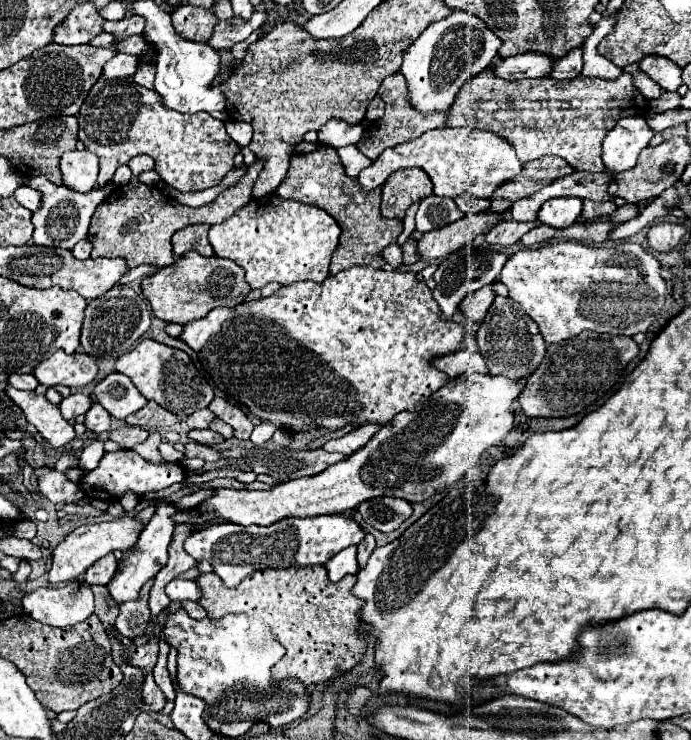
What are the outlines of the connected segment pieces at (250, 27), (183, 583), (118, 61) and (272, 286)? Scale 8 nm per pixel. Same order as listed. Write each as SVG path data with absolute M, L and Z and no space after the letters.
M260 10L256 14L250 16L250 20L242 20L238 16L230 18L230 20L220 20L214 30L212 36L208 40L208 46L212 48L230 48L232 44L238 44L242 40L246 40L254 30L258 30L262 26L262 22L268 18L266 10Z
M174 578L174 580L166 586L166 594L170 596L172 602L184 602L184 600L200 600L202 590L200 590L200 586L198 586L196 580Z
M116 54L106 66L104 66L104 76L108 80L112 78L128 78L134 76L138 68L138 58L130 56L130 54Z
M270 282L270 284L266 284L266 286L264 286L264 288L260 288L260 290L252 290L252 292L246 296L246 300L254 300L254 298L266 298L266 296L274 294L278 288L280 288L280 286L278 286L276 282Z

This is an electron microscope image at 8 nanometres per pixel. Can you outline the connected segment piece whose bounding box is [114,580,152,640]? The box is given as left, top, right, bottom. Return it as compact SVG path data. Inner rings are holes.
M148 580L142 586L140 598L136 602L126 602L120 608L120 614L116 618L116 630L126 636L128 640L144 634L146 624L150 620L150 608L148 608L148 596L150 596L150 588L152 588L152 580Z

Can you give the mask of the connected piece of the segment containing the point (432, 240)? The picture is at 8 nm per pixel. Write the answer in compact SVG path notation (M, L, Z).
M482 212L478 216L464 216L462 220L448 224L446 228L438 228L432 232L426 232L418 240L418 256L422 260L434 260L434 258L444 258L456 250L460 250L464 244L468 244L474 236L488 232L496 222L500 222L504 214L494 214L494 212Z

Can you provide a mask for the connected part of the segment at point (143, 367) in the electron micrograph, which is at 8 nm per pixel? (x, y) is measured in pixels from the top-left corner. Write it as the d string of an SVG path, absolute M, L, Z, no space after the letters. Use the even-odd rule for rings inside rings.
M142 340L132 352L122 354L116 360L116 372L126 374L146 400L158 402L162 408L174 412L180 418L186 418L196 410L208 408L214 398L210 384L206 382L206 378L198 376L198 370L194 368L188 354L154 340Z

